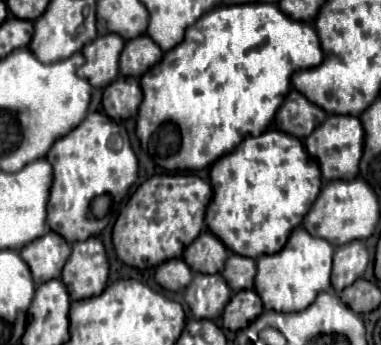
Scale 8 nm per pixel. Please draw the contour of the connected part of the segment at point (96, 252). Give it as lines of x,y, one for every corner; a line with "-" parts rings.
92,237
72,245
72,255
62,271
62,281
74,301
100,295
108,281
108,259
100,239

